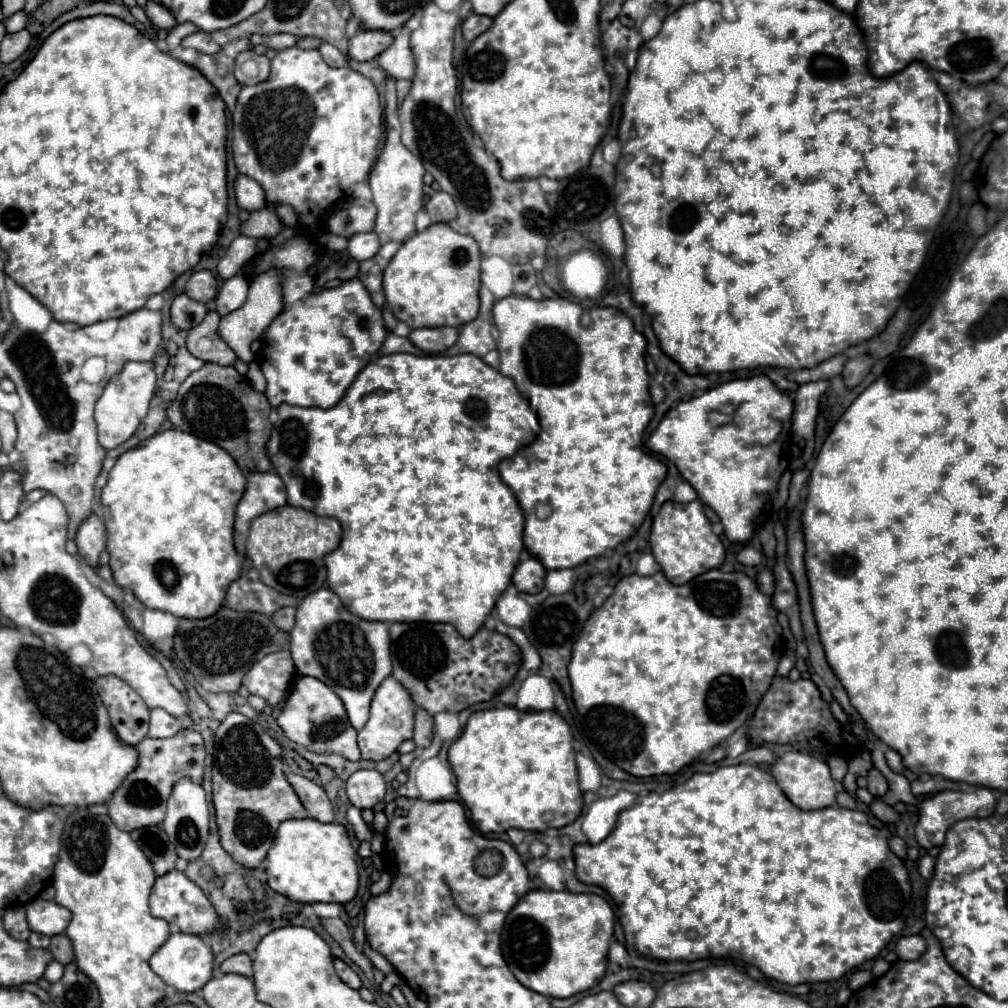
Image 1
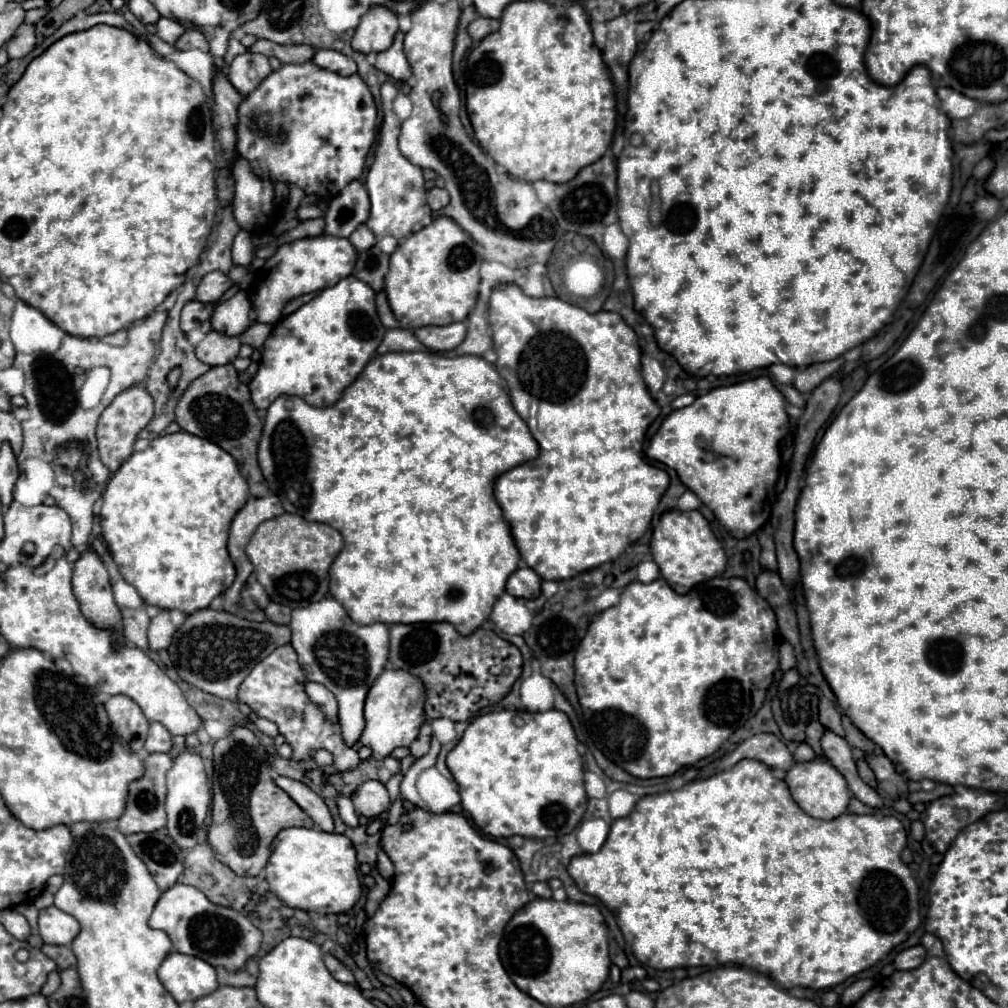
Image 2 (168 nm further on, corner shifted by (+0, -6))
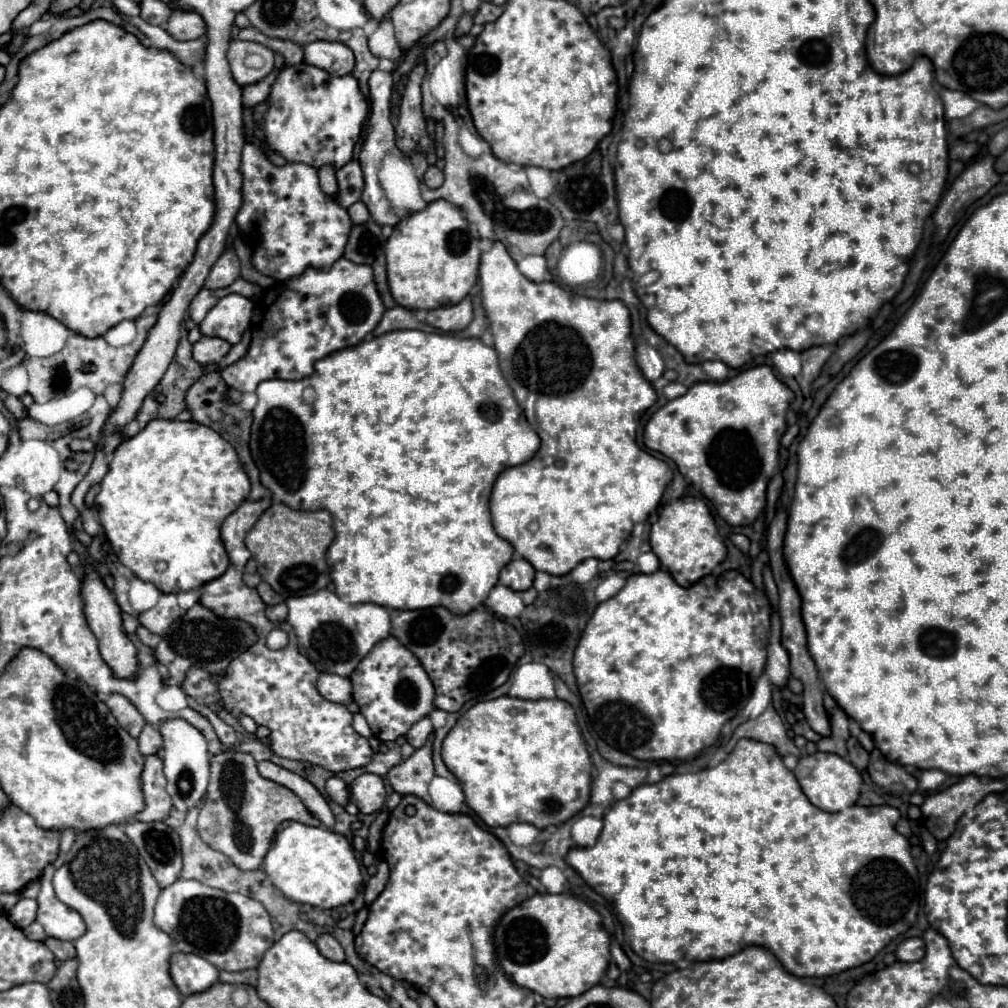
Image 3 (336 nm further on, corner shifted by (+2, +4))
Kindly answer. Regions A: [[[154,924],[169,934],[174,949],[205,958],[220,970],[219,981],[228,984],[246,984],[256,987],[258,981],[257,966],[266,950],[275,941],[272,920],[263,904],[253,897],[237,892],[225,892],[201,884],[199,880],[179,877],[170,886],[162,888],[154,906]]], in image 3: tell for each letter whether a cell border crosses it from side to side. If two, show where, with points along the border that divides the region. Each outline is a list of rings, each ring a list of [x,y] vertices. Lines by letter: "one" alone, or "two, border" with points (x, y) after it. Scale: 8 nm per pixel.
A: two, border (256, 969), (250, 967), (237, 971), (225, 969), (220, 971)

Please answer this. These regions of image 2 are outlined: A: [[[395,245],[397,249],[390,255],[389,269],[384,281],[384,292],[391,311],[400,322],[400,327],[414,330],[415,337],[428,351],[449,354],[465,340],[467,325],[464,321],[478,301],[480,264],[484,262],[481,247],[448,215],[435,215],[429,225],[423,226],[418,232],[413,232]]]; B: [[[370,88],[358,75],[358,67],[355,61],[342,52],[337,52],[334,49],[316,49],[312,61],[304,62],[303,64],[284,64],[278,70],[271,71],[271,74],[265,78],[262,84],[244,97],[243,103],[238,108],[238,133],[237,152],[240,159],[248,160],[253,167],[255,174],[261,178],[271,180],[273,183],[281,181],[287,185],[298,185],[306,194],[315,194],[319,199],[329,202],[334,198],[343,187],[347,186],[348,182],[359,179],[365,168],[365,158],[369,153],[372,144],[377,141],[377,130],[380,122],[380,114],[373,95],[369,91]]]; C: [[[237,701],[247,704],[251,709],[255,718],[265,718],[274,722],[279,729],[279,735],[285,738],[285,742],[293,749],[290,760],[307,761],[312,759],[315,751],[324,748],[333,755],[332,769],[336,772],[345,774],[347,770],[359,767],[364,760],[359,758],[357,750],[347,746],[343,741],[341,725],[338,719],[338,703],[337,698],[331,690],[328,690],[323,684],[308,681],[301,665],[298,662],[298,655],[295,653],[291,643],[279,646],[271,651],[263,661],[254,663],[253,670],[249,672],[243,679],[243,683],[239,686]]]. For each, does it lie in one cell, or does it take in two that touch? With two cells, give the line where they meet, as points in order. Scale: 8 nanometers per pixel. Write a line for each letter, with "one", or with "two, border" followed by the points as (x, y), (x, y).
A: two, border (463, 321), (452, 321), (442, 325), (422, 325), (414, 330)
B: two, border (312, 60), (320, 67), (340, 75), (346, 76), (357, 73)
C: two, border (308, 681), (305, 685), (308, 697), (330, 719), (336, 720)

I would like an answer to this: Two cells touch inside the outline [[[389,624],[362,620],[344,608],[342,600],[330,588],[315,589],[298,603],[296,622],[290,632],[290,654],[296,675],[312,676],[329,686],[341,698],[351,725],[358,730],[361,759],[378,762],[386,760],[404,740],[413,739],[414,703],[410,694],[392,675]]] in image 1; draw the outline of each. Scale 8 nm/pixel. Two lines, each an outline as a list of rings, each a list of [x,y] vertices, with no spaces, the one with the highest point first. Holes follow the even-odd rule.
[[[330,588],[315,589],[298,603],[296,622],[290,632],[290,654],[296,675],[312,676],[329,686],[341,698],[351,725],[361,730],[370,716],[371,701],[383,680],[392,675],[389,624],[362,620],[344,608],[342,600]]]
[[[393,675],[383,680],[371,701],[370,716],[363,728],[358,730],[361,759],[374,762],[386,760],[391,754],[398,753],[397,748],[404,740],[413,739],[414,707],[410,694]]]

